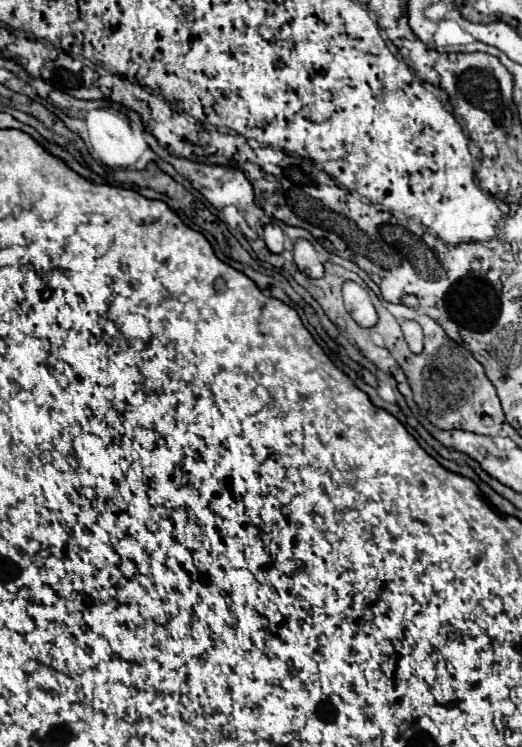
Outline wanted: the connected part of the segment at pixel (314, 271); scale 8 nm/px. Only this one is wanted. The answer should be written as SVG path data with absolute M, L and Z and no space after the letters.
M305 239L295 241L293 259L295 259L295 263L303 275L307 275L311 279L323 277L323 265L317 259L317 251L313 249L313 245L309 241L305 241Z

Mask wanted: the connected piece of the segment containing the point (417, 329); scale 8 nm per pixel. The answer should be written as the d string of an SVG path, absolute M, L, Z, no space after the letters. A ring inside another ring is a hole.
M403 321L401 331L405 335L409 349L413 353L421 353L423 351L423 329L421 329L421 325L415 323L415 321Z

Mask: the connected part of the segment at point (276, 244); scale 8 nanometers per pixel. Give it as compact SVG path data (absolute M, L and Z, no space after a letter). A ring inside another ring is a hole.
M269 223L269 225L265 225L263 241L265 241L265 245L267 245L267 249L271 253L281 253L283 243L285 243L285 235L283 235L283 231L281 231L281 227L277 223Z

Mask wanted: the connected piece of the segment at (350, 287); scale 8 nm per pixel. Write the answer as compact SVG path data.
M355 281L343 283L343 303L351 313L351 317L357 321L357 325L373 327L377 323L377 313L369 299L369 293L363 287L359 287Z

